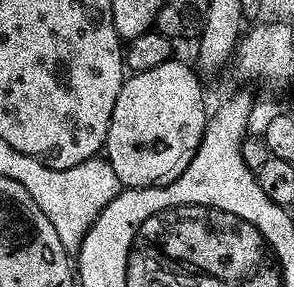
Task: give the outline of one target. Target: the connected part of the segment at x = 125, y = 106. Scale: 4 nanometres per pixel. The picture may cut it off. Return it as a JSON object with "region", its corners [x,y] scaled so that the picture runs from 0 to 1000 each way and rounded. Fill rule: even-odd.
{"region":[[[582,209],[537,226],[531,237],[510,237],[507,247],[469,247],[446,265],[425,268],[415,307],[401,321],[401,348],[388,348],[388,390],[374,404],[374,446],[367,449],[367,484],[354,491],[354,523],[361,526],[361,557],[388,585],[388,613],[401,613],[412,652],[459,655],[493,662],[503,648],[554,648],[588,634],[595,620],[612,620],[619,599],[646,571],[646,557],[667,540],[667,523],[680,509],[680,491],[694,481],[694,446],[707,436],[711,401],[694,397],[694,314],[680,303],[684,275],[670,247],[650,226],[636,230],[626,216]]]}

